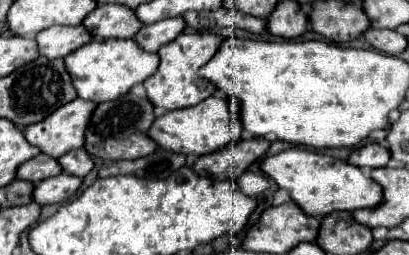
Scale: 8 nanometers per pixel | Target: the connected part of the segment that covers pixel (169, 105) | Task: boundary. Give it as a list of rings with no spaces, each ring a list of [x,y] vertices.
[[[191,32],[191,34],[181,34],[177,40],[165,44],[159,50],[161,64],[159,64],[157,72],[143,82],[145,88],[147,88],[147,98],[155,104],[156,117],[162,116],[171,110],[195,106],[201,100],[209,98],[213,92],[217,92],[215,84],[201,80],[199,74],[197,74],[197,70],[201,66],[205,66],[217,54],[217,50],[221,48],[223,40],[225,38],[221,34]]]

